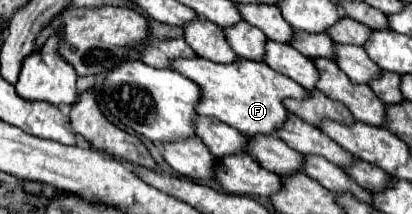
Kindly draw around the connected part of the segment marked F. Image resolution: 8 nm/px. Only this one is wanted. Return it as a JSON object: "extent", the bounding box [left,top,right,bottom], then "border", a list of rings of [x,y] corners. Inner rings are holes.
{"extent":[173,58,309,138],"border":[[[191,58],[175,60],[173,68],[201,86],[203,98],[197,106],[197,114],[217,118],[249,138],[257,134],[275,134],[283,126],[283,122],[287,122],[289,110],[285,108],[283,100],[309,98],[305,88],[281,76],[279,72],[273,72],[273,68],[269,68],[265,62],[251,62],[239,58],[233,64],[217,64],[205,58]]]}

